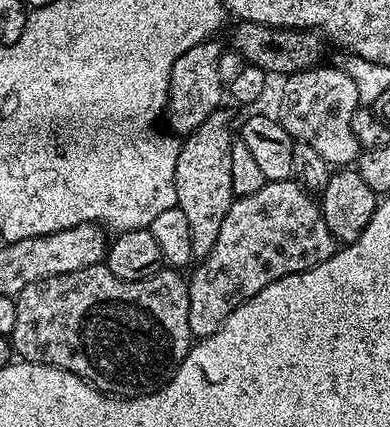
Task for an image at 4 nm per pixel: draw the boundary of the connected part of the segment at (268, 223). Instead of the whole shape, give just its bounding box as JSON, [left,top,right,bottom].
[187,179,339,337]

